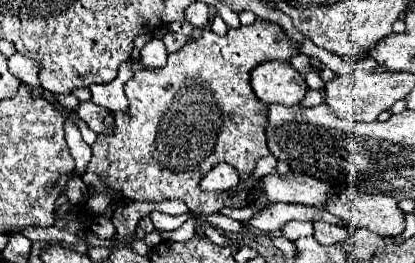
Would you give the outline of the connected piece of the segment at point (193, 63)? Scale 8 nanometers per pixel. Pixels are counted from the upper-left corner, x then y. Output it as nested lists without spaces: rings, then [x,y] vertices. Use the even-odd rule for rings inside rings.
[[[257,18],[251,26],[239,26],[237,30],[229,28],[225,36],[219,36],[213,30],[203,30],[199,38],[193,38],[179,52],[169,54],[169,60],[163,68],[145,70],[137,60],[133,64],[135,74],[125,84],[125,94],[131,102],[131,112],[117,112],[115,134],[101,134],[97,138],[97,142],[93,144],[89,172],[97,172],[107,186],[111,186],[115,192],[119,192],[119,196],[127,200],[161,202],[179,198],[187,204],[191,212],[197,214],[213,214],[219,212],[223,206],[247,206],[247,192],[243,192],[241,196],[227,196],[225,192],[203,192],[199,188],[199,182],[219,162],[227,162],[237,168],[241,178],[245,180],[247,176],[251,176],[257,160],[269,154],[265,140],[267,106],[263,106],[251,90],[251,70],[269,60],[289,62],[299,52],[299,44],[291,42],[291,38],[287,38],[279,24]]]

